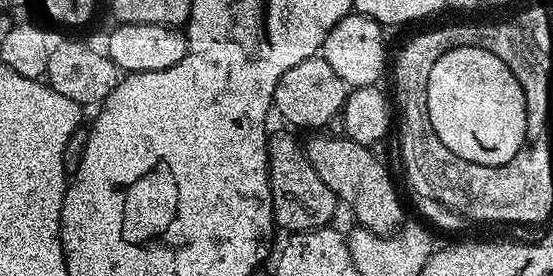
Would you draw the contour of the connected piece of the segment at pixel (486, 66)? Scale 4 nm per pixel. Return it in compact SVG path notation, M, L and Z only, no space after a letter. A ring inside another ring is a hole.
M485 48L447 50L427 78L427 110L439 142L459 158L483 166L503 166L527 144L525 91L515 74Z

